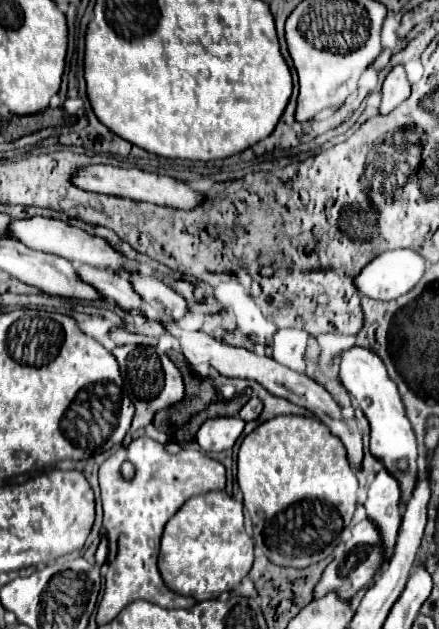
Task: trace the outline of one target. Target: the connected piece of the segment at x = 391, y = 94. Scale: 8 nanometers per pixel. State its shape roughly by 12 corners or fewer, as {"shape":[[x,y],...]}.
{"shape":[[395,66],[383,82],[381,114],[411,94],[405,68]]}

